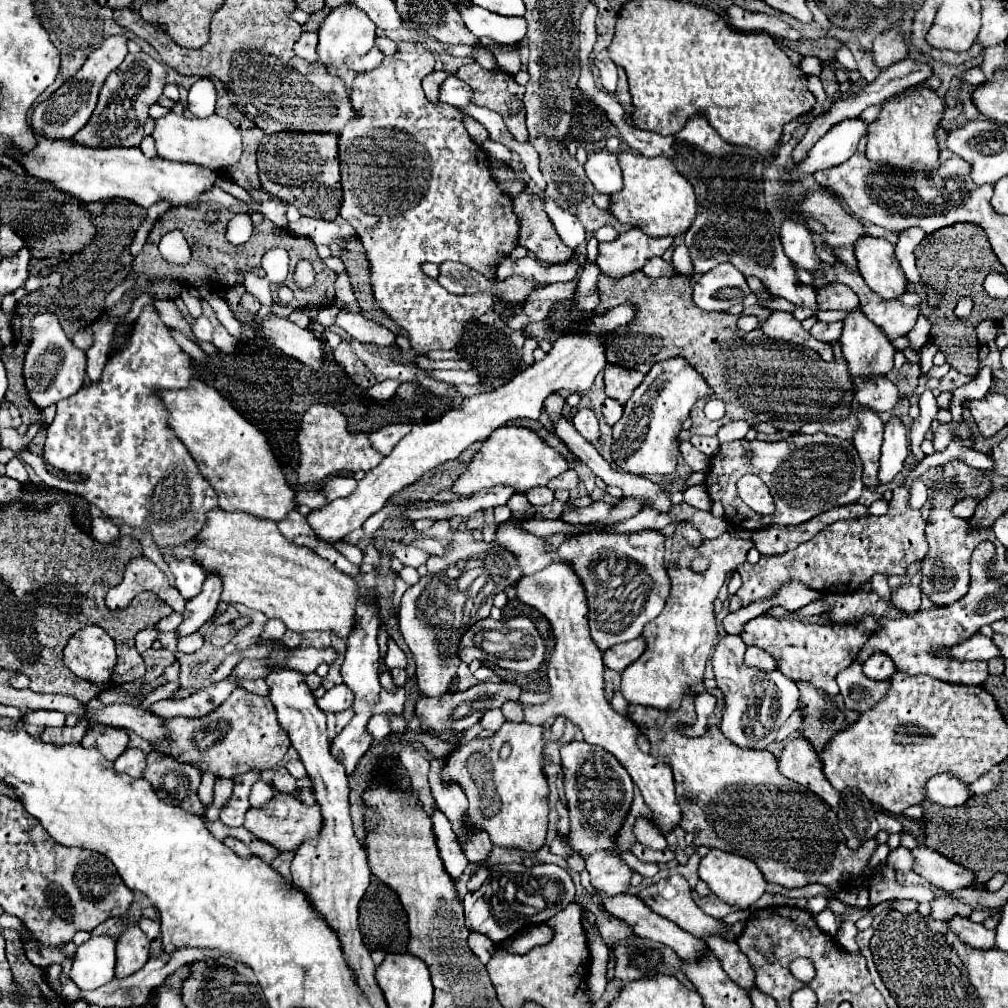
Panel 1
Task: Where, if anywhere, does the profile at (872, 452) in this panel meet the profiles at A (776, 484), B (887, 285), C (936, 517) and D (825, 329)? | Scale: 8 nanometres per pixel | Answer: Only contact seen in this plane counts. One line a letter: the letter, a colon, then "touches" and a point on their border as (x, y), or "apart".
A: touches (861, 463)
B: apart
C: apart
D: apart

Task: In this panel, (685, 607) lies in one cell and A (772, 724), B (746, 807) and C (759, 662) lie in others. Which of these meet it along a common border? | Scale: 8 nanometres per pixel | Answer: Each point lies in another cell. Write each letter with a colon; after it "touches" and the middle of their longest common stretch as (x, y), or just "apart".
A: touches (712, 648)
B: touches (658, 708)
C: apart

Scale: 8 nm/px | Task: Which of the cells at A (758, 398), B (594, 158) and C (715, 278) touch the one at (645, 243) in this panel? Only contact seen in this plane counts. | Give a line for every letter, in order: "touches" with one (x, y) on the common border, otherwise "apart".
A: touches (620, 277)
B: apart
C: apart

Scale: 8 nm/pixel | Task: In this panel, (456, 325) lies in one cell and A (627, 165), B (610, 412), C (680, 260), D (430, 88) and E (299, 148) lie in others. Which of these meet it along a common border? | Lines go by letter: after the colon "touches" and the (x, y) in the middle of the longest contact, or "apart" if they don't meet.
A: apart
B: apart
C: apart
D: touches (423, 89)
E: touches (339, 174)

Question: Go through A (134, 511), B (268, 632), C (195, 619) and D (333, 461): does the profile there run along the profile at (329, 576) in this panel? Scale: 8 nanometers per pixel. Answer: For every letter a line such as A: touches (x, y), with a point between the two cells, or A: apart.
A: touches (191, 539)
B: touches (281, 620)
C: touches (221, 583)
D: apart

